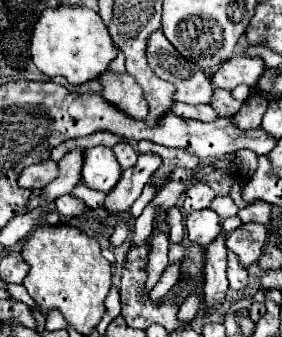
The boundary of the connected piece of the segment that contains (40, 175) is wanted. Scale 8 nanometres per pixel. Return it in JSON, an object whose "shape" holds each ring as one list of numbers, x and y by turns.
{"shape":[[54,161,36,163,26,167,18,175,18,185,24,189,42,189,44,185,48,185,48,181,56,179,56,173,58,173,58,165]]}

